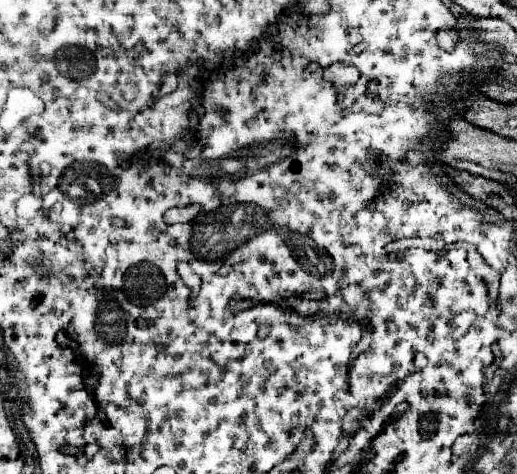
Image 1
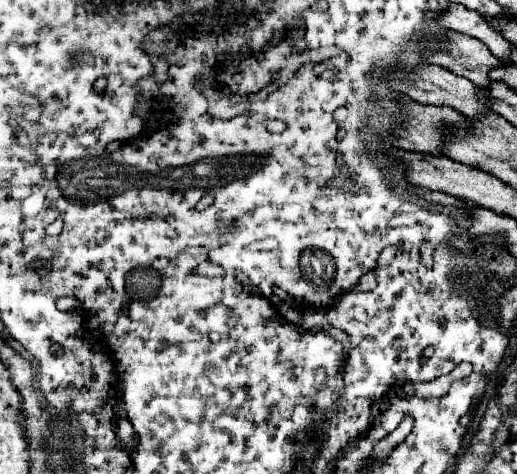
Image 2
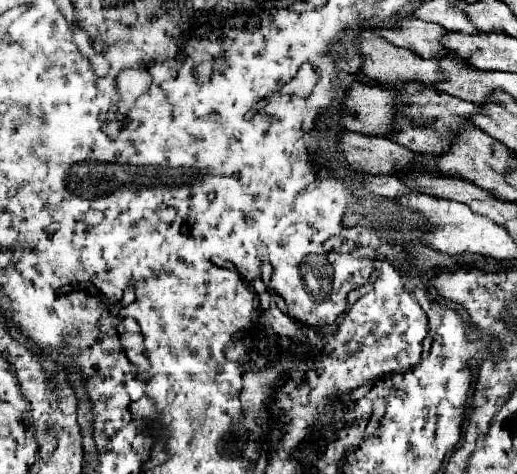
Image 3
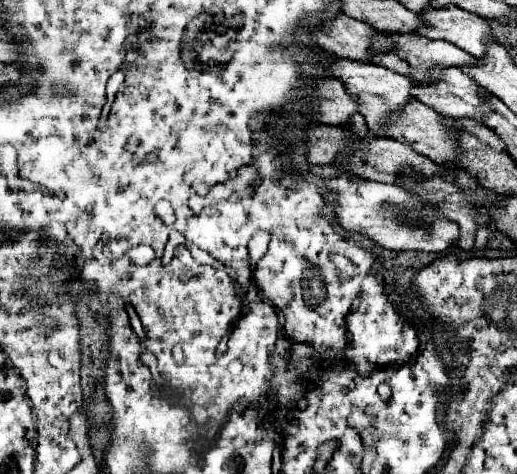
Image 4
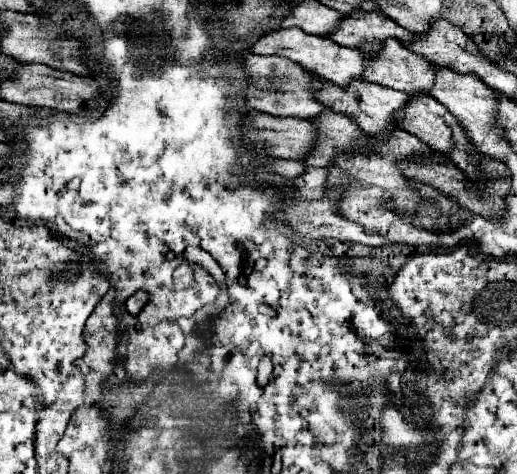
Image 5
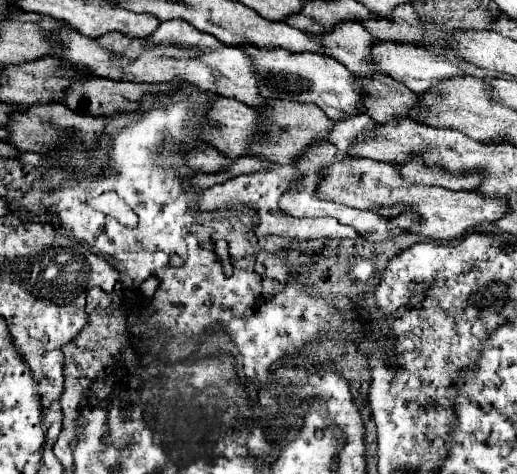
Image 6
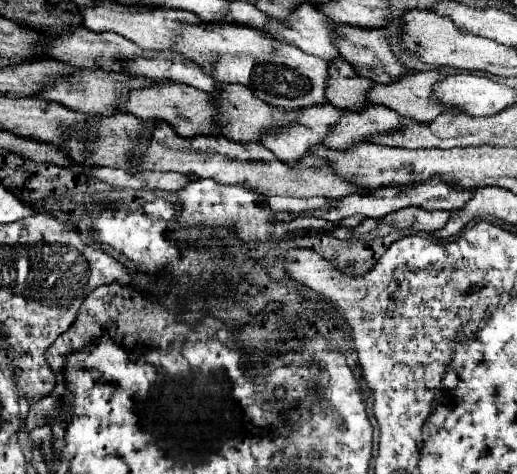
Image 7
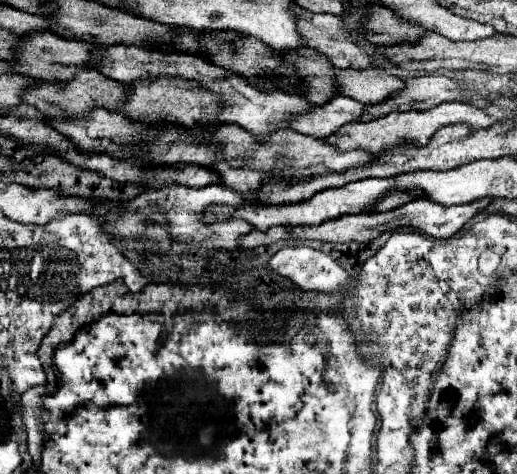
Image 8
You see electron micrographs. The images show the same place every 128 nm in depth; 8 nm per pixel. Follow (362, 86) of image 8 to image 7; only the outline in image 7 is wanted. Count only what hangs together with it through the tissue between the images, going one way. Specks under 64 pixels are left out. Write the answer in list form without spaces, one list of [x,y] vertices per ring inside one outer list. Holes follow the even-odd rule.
[[[442,70],[408,72],[408,76],[404,76],[404,80],[396,80],[396,84],[376,84],[370,100],[372,104],[396,110],[400,116],[410,116],[420,124],[428,124],[444,110],[454,108],[432,100],[432,86],[444,76],[446,72]]]

